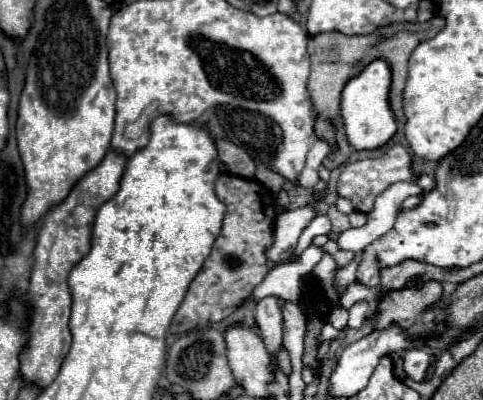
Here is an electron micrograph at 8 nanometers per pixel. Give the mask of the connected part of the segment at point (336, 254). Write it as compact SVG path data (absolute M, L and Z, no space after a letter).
M332 239L324 245L324 249L334 257L334 261L336 261L336 265L338 265L338 269L346 267L346 265L356 257L356 253L352 253L352 251L342 251L342 249L338 249L338 247L336 247L336 243L334 243Z

